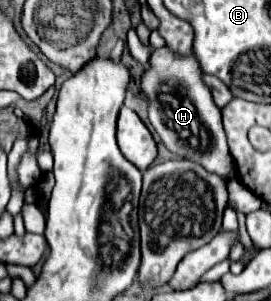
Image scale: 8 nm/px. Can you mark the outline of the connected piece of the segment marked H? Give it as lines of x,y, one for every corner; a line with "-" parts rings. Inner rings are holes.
163,46
153,50
149,68
141,76
141,90
149,100
149,122
173,154
201,164
225,180
233,176
233,160
227,148
221,110
211,98
211,90
203,82
203,70
193,52
175,54

